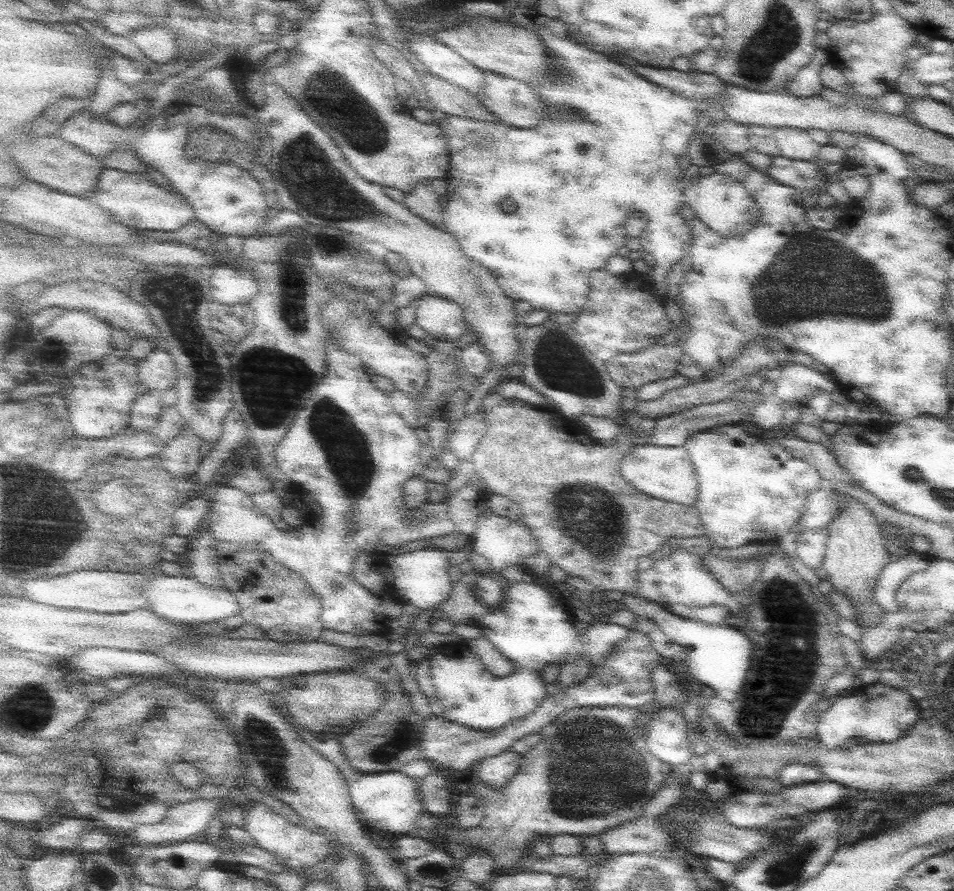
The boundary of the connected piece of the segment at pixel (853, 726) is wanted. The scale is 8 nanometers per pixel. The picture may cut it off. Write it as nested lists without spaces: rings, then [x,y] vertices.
[[[881,682],[863,685],[849,696],[838,696],[829,707],[822,708],[817,732],[819,742],[826,749],[844,747],[848,738],[868,740],[868,743],[892,742],[920,720],[918,702],[906,692],[906,688],[895,688]]]

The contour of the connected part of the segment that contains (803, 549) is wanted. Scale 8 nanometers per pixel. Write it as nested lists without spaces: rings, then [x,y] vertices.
[[[827,527],[821,530],[802,532],[797,536],[797,554],[808,568],[816,570],[824,565],[826,542],[828,541]]]

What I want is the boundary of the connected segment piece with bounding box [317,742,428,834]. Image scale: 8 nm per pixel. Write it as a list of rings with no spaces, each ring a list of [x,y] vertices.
[[[321,742],[317,749],[330,762],[336,764],[346,778],[353,806],[359,815],[366,819],[366,827],[394,832],[394,834],[398,834],[398,832],[404,834],[404,832],[410,832],[424,824],[422,818],[428,818],[424,801],[422,801],[422,793],[420,793],[420,784],[422,784],[420,779],[416,780],[399,770],[378,774],[360,774],[348,764],[346,756],[342,754],[340,742]]]

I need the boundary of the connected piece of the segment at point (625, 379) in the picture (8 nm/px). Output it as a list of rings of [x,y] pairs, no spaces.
[[[679,343],[674,345],[650,345],[638,352],[619,354],[606,364],[612,380],[622,389],[624,388],[626,392],[635,390],[638,385],[646,384],[646,382],[672,378],[678,376],[678,374],[686,376],[690,383],[702,382],[705,376],[704,368],[686,353],[684,346]]]

